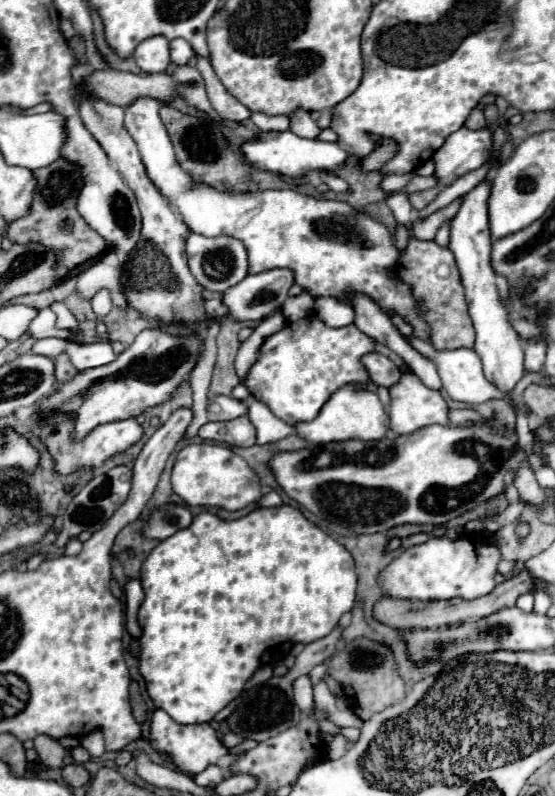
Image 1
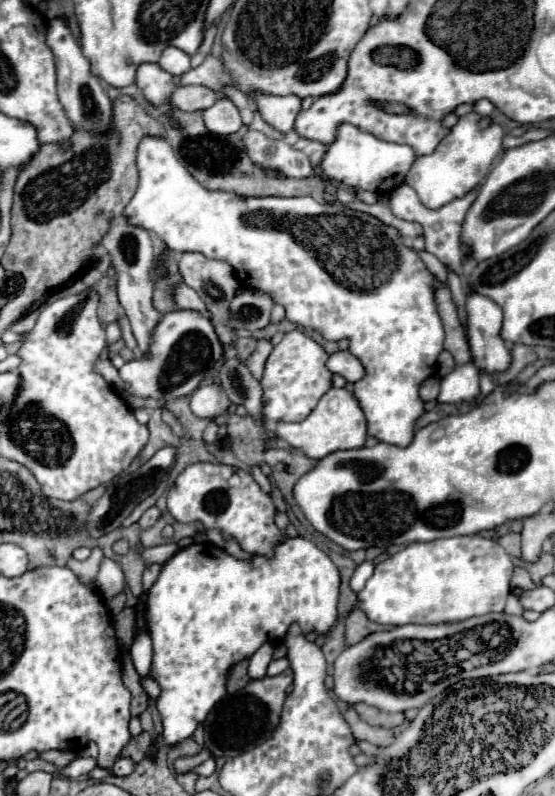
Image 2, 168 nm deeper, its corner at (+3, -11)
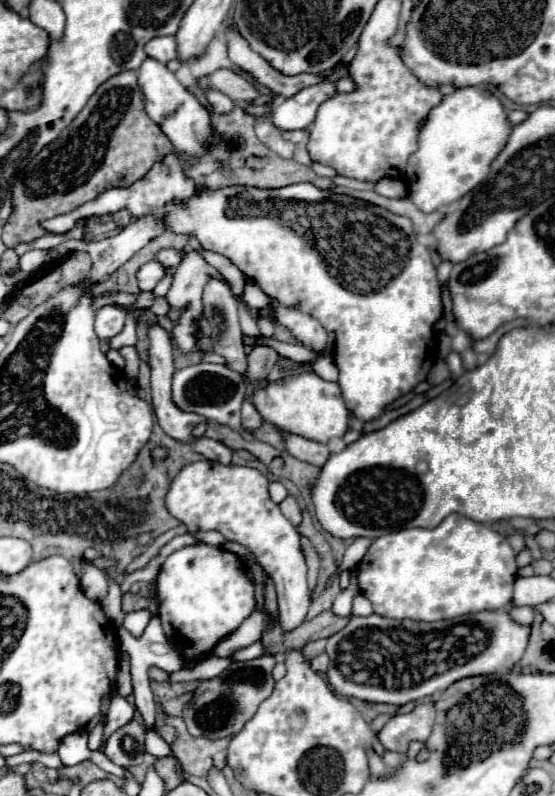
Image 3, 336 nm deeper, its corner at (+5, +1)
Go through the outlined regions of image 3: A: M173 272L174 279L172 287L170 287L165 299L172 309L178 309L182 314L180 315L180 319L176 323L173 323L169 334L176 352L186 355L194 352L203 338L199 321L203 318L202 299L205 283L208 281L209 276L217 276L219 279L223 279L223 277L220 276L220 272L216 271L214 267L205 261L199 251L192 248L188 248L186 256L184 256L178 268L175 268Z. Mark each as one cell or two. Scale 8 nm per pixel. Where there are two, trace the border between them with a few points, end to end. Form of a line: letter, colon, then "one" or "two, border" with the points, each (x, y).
A: one

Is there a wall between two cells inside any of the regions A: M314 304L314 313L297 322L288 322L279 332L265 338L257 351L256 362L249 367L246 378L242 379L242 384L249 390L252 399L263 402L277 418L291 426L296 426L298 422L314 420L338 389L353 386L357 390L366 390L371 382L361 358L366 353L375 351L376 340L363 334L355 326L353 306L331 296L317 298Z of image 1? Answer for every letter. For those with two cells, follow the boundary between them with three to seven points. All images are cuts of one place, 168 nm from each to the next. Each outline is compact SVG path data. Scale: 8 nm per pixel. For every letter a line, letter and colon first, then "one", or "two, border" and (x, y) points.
A: two, border (314, 313), (331, 327), (340, 327), (348, 323), (354, 323)

